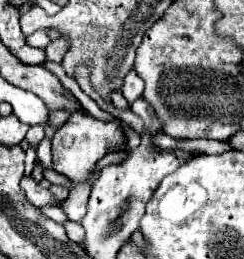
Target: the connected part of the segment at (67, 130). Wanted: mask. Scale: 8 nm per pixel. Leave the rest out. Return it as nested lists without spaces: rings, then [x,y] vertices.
[[[85,110],[77,112],[77,114],[71,114],[69,120],[53,134],[53,146],[51,146],[51,150],[53,150],[53,170],[67,176],[73,184],[69,188],[69,196],[61,204],[63,212],[67,214],[69,220],[79,222],[87,212],[87,200],[91,196],[91,182],[89,180],[95,174],[95,164],[107,152],[123,146],[125,142],[127,142],[127,138],[125,138],[125,132],[123,132],[121,124],[97,120],[91,114],[87,114]]]

